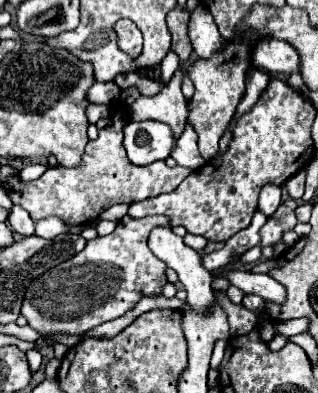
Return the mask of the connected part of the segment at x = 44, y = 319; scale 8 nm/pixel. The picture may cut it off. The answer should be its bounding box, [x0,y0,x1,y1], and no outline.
[20,216,170,338]

